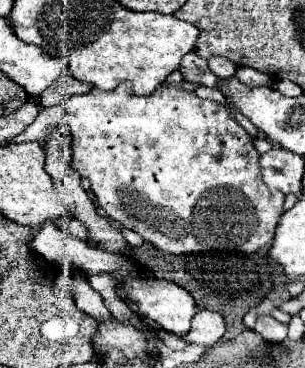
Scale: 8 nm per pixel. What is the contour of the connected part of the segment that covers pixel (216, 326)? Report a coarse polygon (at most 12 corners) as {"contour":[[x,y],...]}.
{"contour":[[203,309],[185,341],[209,349],[225,333],[223,317]]}

